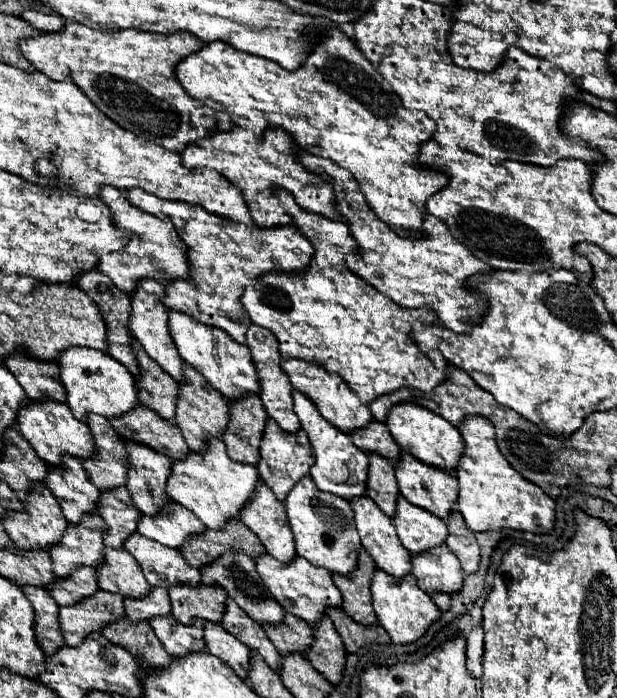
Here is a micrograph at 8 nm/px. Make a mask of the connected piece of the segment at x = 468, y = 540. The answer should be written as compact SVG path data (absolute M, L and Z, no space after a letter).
M452 511L448 517L448 549L460 559L466 573L474 573L480 561L480 547L474 539L474 533L464 525L464 519L458 511Z

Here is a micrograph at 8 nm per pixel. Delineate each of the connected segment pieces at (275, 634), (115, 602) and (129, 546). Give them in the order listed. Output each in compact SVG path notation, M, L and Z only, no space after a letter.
M284 613L284 623L278 627L272 627L270 623L262 625L268 633L268 639L274 643L274 647L284 655L292 651L304 653L308 645L312 645L312 629L302 619L296 619L292 613Z
M106 591L106 603L98 603L96 595L90 595L88 599L80 599L80 603L74 603L72 607L60 607L60 633L68 645L76 647L88 633L100 631L104 623L116 621L122 615L124 603L120 595Z
M132 533L124 541L124 549L140 563L148 583L158 587L170 587L174 583L200 583L200 571L190 567L178 549L164 547L152 539L144 539L140 533Z

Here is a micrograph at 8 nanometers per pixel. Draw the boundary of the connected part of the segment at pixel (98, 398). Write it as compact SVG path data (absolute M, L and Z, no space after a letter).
M68 347L60 353L60 383L66 391L66 403L76 419L86 421L86 413L98 413L102 417L118 417L138 405L132 373L104 351L90 347Z

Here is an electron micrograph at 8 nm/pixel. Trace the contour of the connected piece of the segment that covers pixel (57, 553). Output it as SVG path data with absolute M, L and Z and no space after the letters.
M98 513L84 515L82 523L78 525L70 523L68 531L64 531L64 539L50 551L54 573L58 577L68 577L78 565L96 567L104 555L102 531L104 521Z

